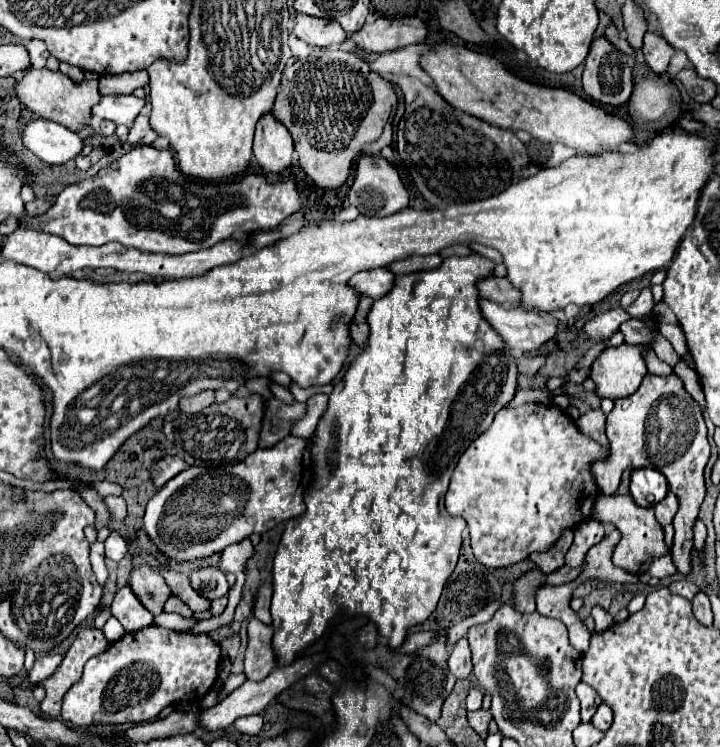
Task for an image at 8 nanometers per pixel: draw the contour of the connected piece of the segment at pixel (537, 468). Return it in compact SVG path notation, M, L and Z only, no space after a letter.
M525 403L525 405L521 405L521 407L507 407L507 409L503 409L503 411L499 411L499 413L495 415L495 421L491 423L491 427L489 427L483 435L479 435L479 437L469 445L469 449L461 455L461 459L459 459L455 471L453 471L449 491L447 491L447 495L445 495L445 509L447 509L451 515L461 515L461 517L467 521L469 535L471 535L473 555L475 555L475 559L477 559L481 565L491 567L491 569L509 567L509 565L513 565L513 563L525 561L531 553L537 553L537 551L539 551L539 553L545 553L545 551L549 551L549 549L557 543L557 539L561 537L561 533L563 533L565 529L575 529L579 523L583 523L583 521L587 521L587 519L591 517L591 513L593 513L593 503L595 503L595 499L597 499L597 495L599 495L599 487L597 487L597 481L595 481L595 477L593 477L593 473L591 473L591 465L593 465L595 461L605 461L607 457L609 457L609 449L603 447L603 445L599 445L599 443L595 443L591 437L583 435L583 433L577 429L575 421L573 421L563 409L559 411L557 405Z

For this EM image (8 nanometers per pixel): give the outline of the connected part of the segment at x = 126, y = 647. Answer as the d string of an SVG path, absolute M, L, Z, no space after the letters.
M145 627L135 633L123 635L109 645L101 655L95 655L85 663L83 677L67 691L63 699L61 717L75 727L85 729L91 725L121 725L121 723L145 723L157 719L157 715L175 701L203 699L213 687L221 661L221 647L209 635L191 635L169 631L163 627Z

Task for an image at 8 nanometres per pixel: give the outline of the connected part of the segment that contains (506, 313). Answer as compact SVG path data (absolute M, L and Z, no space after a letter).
M481 299L481 311L491 327L499 331L503 341L511 349L519 349L523 353L537 351L543 343L555 339L557 335L557 321L551 321L537 311L503 307L487 299Z

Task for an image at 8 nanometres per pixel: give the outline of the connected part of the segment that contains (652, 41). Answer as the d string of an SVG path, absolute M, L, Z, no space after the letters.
M653 31L645 33L645 41L643 41L643 55L647 65L651 67L651 71L655 73L665 73L671 55L675 53L675 49L665 41L659 39L659 35L655 35Z

